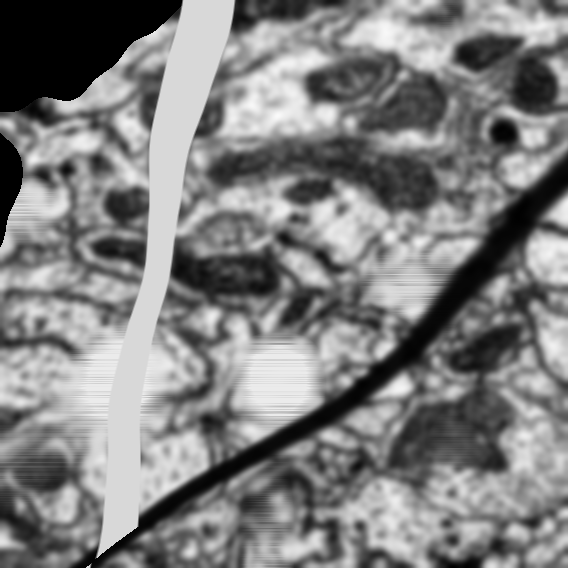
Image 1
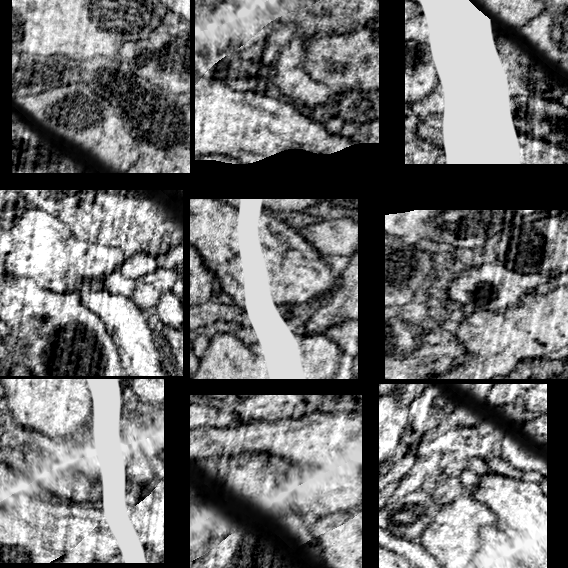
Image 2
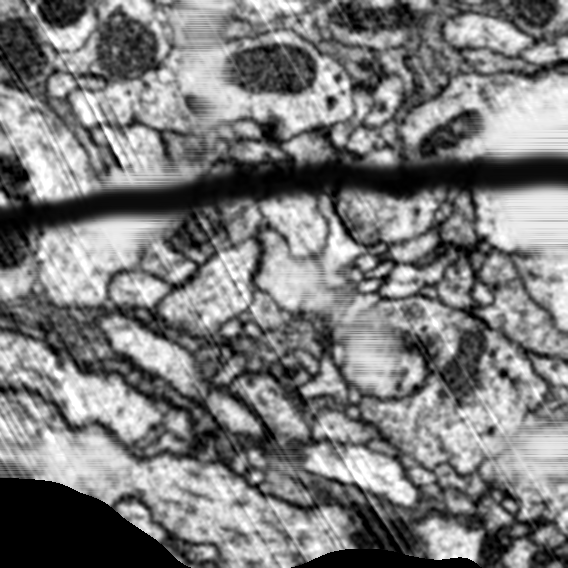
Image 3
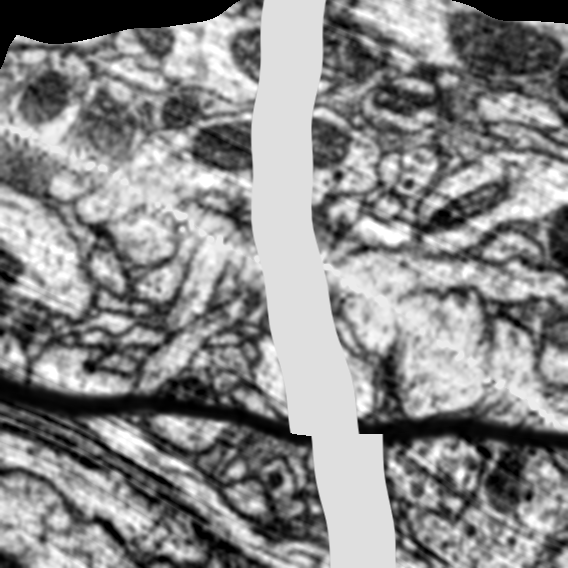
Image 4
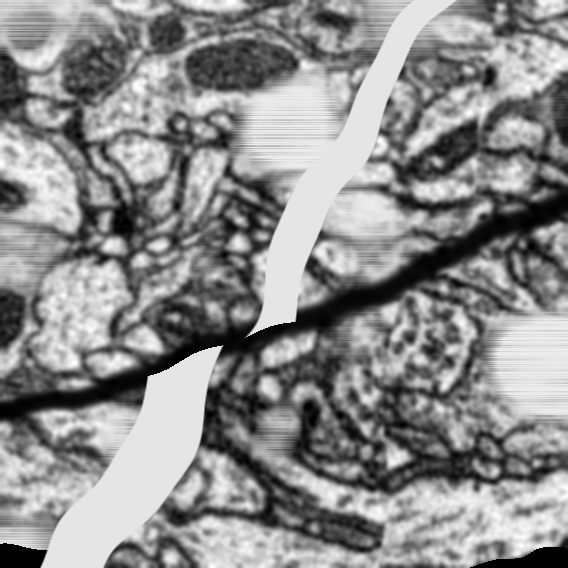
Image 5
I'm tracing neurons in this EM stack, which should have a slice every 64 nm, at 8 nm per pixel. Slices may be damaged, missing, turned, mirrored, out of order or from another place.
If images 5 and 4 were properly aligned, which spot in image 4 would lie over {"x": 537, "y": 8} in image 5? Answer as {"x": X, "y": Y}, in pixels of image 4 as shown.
{"x": 562, "y": 135}

